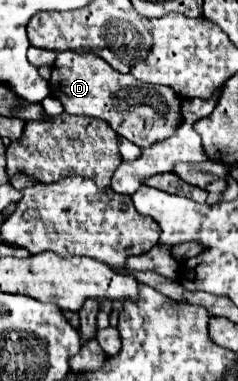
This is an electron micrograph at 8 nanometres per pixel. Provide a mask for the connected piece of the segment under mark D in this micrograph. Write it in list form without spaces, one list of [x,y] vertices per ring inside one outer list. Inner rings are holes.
[[[59,54],[51,74],[51,94],[63,104],[65,112],[105,118],[109,126],[139,148],[149,148],[167,140],[183,122],[181,100],[167,86],[151,86],[151,90],[129,88],[123,74],[111,70],[103,58],[95,54]]]

